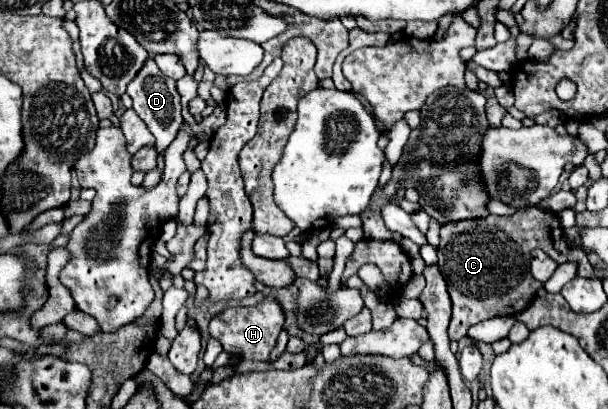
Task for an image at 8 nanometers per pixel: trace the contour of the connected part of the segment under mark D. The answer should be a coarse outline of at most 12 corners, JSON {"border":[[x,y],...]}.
{"border":[[146,60],[126,90],[164,152],[182,124],[176,80]]}

